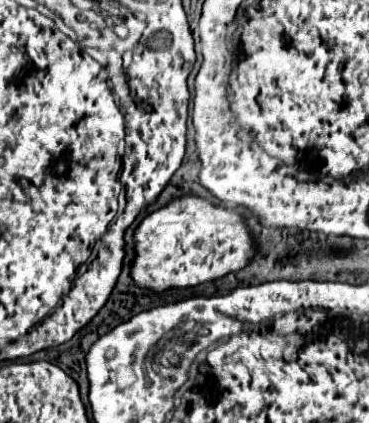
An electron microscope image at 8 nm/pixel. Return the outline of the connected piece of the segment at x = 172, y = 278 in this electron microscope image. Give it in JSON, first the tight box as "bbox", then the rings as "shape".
{"bbox":[132,196,254,292],"shape":[[[182,196],[172,200],[168,206],[150,212],[136,228],[136,260],[132,268],[132,278],[154,292],[168,288],[188,288],[202,282],[210,282],[226,276],[228,272],[238,272],[248,264],[254,254],[254,240],[250,236],[246,220],[228,208],[214,206],[198,196]]]}

